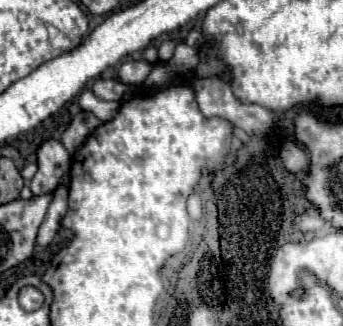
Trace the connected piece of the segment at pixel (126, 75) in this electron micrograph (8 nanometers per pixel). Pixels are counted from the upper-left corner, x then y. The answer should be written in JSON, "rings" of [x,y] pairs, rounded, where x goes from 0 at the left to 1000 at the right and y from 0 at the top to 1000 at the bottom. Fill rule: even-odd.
{"rings":[[[370,184],[359,215],[353,215],[353,245],[359,252],[423,252],[446,196],[423,184]]]}

